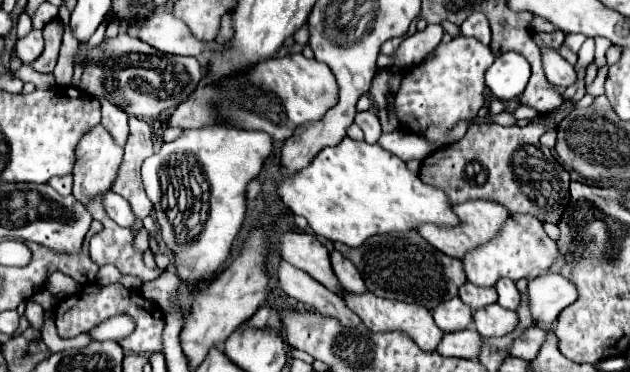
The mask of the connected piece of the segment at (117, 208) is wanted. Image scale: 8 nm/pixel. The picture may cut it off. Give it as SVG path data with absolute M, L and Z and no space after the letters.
M106 192L106 194L102 196L102 202L104 202L104 208L106 208L108 216L110 216L116 224L120 224L120 226L124 226L124 228L132 228L132 226L134 226L136 216L134 216L130 204L128 204L122 196L118 196L118 194L114 194L114 192Z

